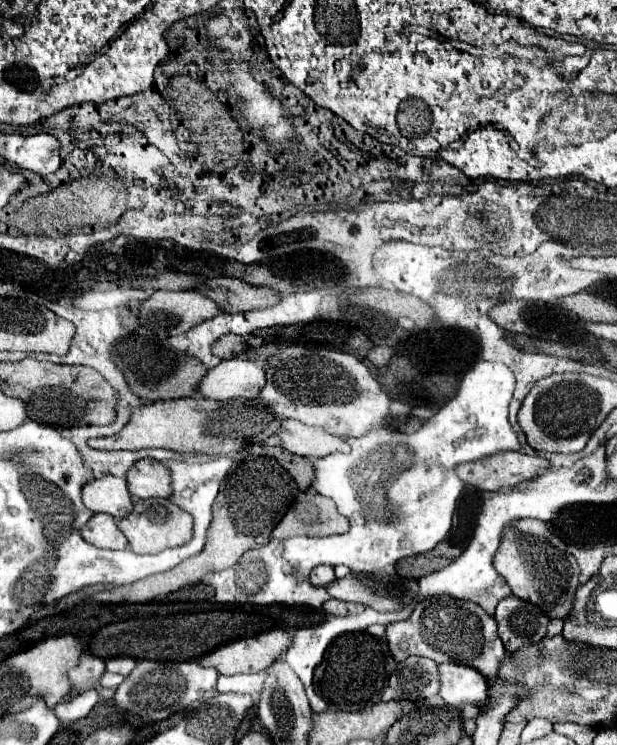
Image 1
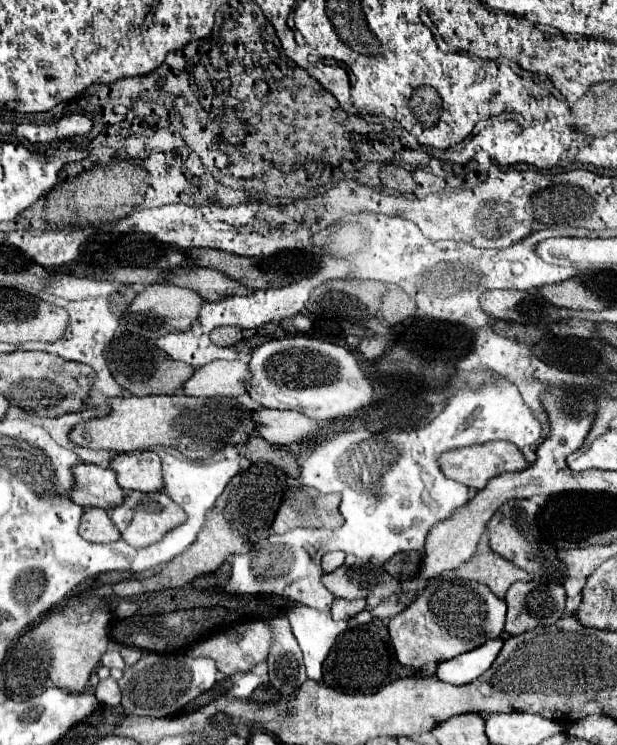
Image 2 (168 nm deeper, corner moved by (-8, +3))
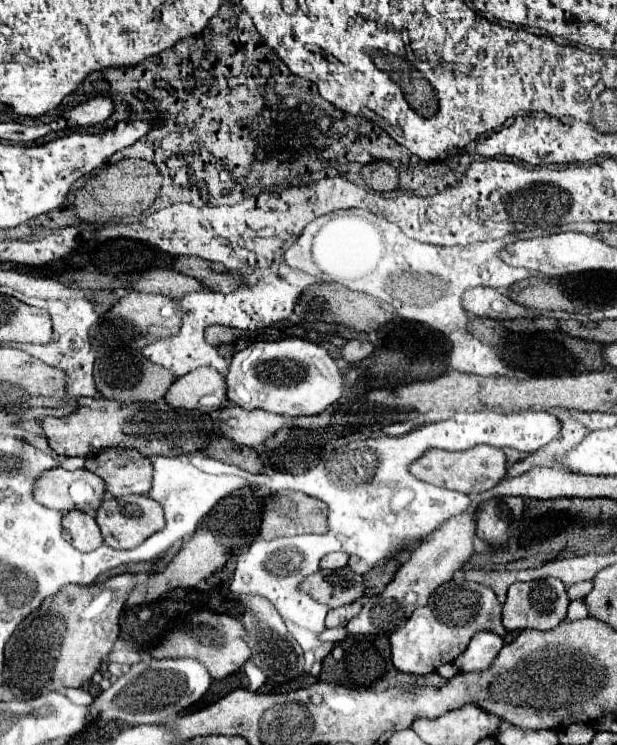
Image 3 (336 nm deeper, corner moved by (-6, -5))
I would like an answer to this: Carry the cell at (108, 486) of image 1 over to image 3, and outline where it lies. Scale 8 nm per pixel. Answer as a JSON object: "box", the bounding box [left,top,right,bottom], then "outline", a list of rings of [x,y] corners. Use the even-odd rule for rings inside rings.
{"box":[33,470,105,514],"outline":[[[45,470],[33,484],[35,502],[59,510],[81,510],[93,514],[105,496],[105,484],[89,470]]]}

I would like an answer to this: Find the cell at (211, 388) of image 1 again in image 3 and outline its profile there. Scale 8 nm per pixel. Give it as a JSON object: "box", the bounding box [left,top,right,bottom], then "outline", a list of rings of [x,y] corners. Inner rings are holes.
{"box":[165,368,227,412],"outline":[[[197,368],[171,384],[165,402],[173,408],[215,412],[227,404],[225,378],[217,370]]]}

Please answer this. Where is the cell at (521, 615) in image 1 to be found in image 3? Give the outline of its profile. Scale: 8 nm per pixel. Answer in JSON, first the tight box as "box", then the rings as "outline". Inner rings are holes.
{"box":[503,578,569,632],"outline":[[[541,578],[533,582],[515,582],[509,586],[507,600],[503,604],[503,626],[513,632],[513,630],[525,630],[525,628],[535,628],[535,630],[551,630],[559,622],[565,620],[569,606],[569,596],[559,578]]]}

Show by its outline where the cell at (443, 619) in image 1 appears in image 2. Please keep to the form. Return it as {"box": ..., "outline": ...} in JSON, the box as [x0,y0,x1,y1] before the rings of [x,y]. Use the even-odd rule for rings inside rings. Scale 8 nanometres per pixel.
{"box":[389,580,505,668],"outline":[[[431,580],[419,598],[389,620],[389,636],[403,666],[419,668],[425,662],[445,662],[475,650],[485,640],[501,638],[505,624],[505,602],[487,586],[463,580]]]}

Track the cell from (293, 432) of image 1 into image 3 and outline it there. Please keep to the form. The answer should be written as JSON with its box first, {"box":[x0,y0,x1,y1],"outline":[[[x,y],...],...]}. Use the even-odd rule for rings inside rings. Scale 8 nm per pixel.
{"box":[219,406,285,446],"outline":[[[225,406],[219,412],[221,432],[243,446],[259,446],[265,438],[277,434],[285,424],[283,416],[265,410],[241,410],[239,406]]]}

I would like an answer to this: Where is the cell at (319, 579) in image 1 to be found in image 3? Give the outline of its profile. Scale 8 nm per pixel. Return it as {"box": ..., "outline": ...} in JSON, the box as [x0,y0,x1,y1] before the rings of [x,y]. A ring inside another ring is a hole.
{"box":[321,552,349,570],"outline":[[[331,552],[331,554],[323,556],[321,568],[337,570],[337,568],[343,568],[347,564],[347,560],[349,560],[349,554],[345,554],[345,552]]]}

